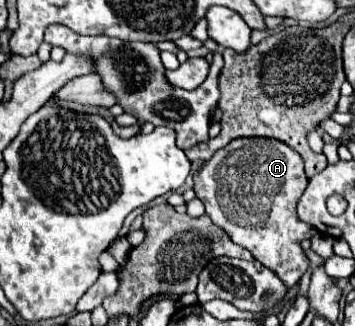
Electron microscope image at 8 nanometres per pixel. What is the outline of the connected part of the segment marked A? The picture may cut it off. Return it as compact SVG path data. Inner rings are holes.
M266 137L234 139L234 143L222 147L210 161L206 161L198 169L198 173L194 173L194 191L196 197L206 205L206 215L220 229L224 229L236 245L246 247L256 261L278 273L278 277L284 281L286 287L294 287L310 267L310 261L300 243L316 235L316 229L310 227L308 223L298 221L296 217L296 203L304 193L306 183L308 179L304 173L302 157L292 147L286 147L286 143Z

